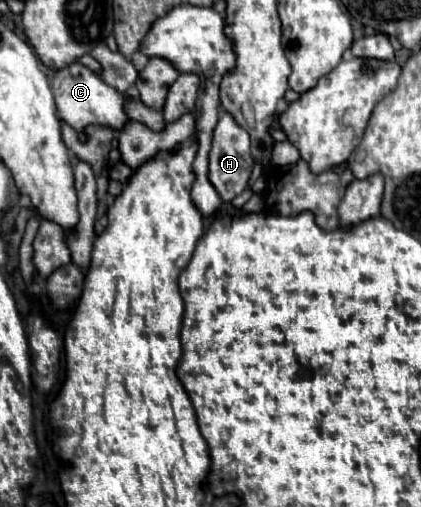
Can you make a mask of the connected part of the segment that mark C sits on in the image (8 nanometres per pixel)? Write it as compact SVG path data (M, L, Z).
M73 62L71 66L57 70L55 78L51 82L55 104L57 104L57 114L63 122L71 124L77 132L81 132L87 124L99 124L117 130L123 130L123 126L129 122L129 116L125 112L125 102L133 96L121 94L113 86L105 84L97 74L93 74L87 66L81 62Z

